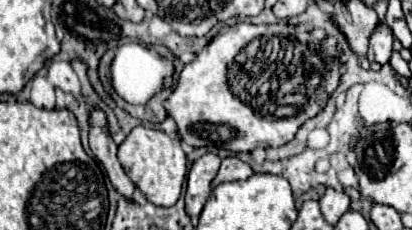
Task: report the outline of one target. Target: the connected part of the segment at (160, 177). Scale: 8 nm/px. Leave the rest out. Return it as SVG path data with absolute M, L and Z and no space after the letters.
M139 125L119 145L117 157L129 179L147 197L147 201L159 207L171 207L179 199L187 177L187 157L177 139L171 139L161 129Z

